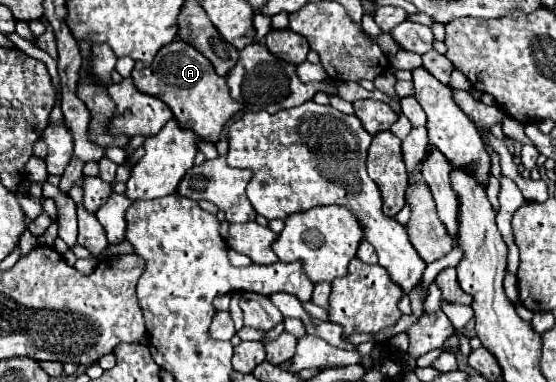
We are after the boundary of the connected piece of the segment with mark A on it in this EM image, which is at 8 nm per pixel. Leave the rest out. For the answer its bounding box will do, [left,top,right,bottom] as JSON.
[132,39,242,141]

